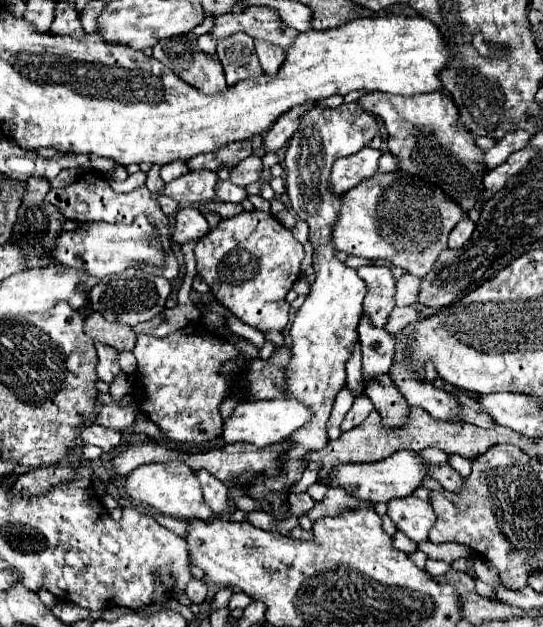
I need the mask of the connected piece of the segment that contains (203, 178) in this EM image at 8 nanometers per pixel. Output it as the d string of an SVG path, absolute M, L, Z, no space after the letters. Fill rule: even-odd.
M195 170L189 172L169 184L161 192L165 192L169 198L177 198L182 205L205 204L215 198L215 184L217 174L209 170Z

